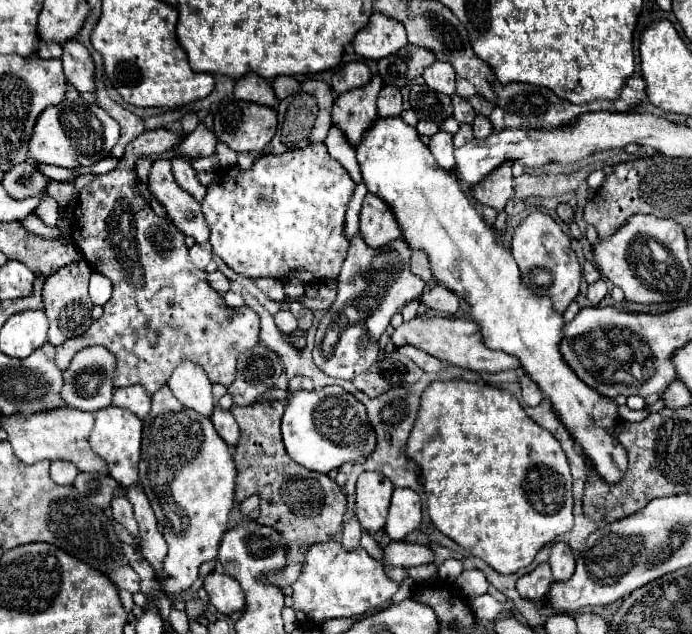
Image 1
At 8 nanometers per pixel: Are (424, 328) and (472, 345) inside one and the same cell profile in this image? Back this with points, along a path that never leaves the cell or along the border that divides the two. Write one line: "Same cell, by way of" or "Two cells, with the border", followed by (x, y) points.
Same cell, by way of (447, 335)

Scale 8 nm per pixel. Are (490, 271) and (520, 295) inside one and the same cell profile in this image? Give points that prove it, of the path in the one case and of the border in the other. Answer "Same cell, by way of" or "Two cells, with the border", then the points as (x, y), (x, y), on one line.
Same cell, by way of (503, 283)

